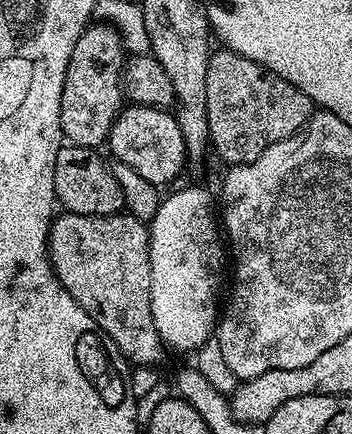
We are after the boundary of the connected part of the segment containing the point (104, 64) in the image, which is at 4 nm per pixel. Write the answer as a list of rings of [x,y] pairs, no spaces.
[[[92,23],[77,38],[77,46],[73,46],[73,54],[69,54],[69,66],[65,70],[65,86],[61,90],[61,130],[71,144],[80,144],[82,148],[100,147],[111,132],[115,119],[119,117],[125,104],[121,87],[125,51],[118,33],[108,23]]]

